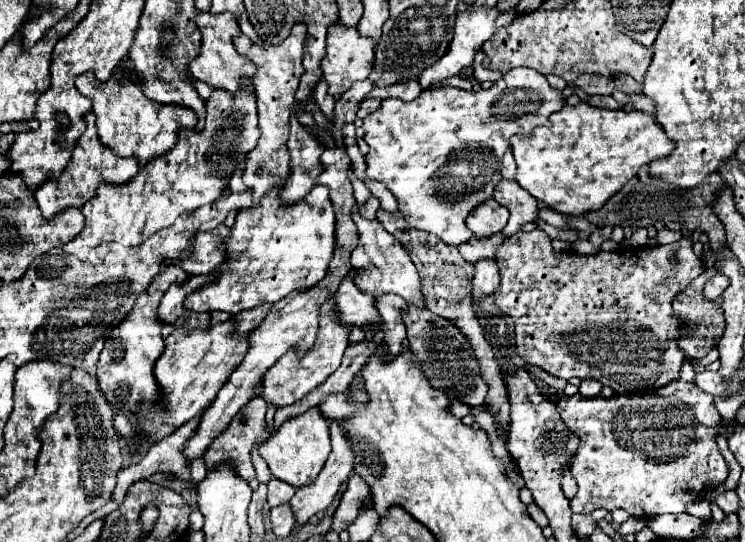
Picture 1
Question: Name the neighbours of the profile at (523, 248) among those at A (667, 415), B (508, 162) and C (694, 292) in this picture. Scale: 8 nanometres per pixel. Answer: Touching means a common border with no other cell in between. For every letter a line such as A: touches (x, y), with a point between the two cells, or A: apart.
A: touches (648, 391)
B: apart
C: touches (684, 322)

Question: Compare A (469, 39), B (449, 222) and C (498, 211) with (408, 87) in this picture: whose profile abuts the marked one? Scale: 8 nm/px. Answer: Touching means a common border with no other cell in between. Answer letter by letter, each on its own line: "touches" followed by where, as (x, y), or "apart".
A: touches (420, 83)
B: touches (402, 99)
C: apart

